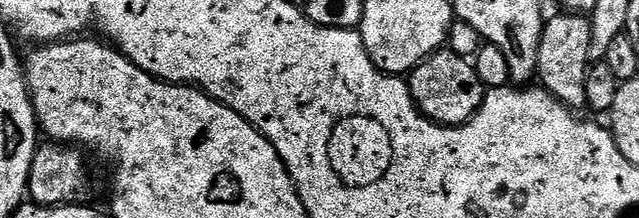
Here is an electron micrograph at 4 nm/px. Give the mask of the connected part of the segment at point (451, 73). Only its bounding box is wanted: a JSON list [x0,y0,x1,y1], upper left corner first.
[407,50,487,126]

